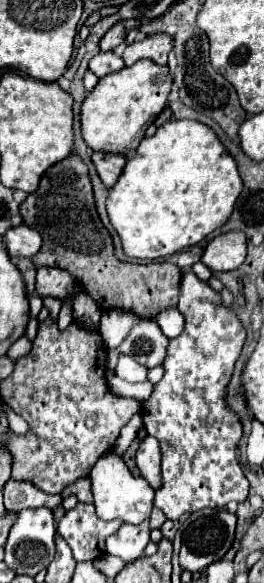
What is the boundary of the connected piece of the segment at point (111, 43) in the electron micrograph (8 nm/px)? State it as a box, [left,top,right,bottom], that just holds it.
[100,24,126,50]

